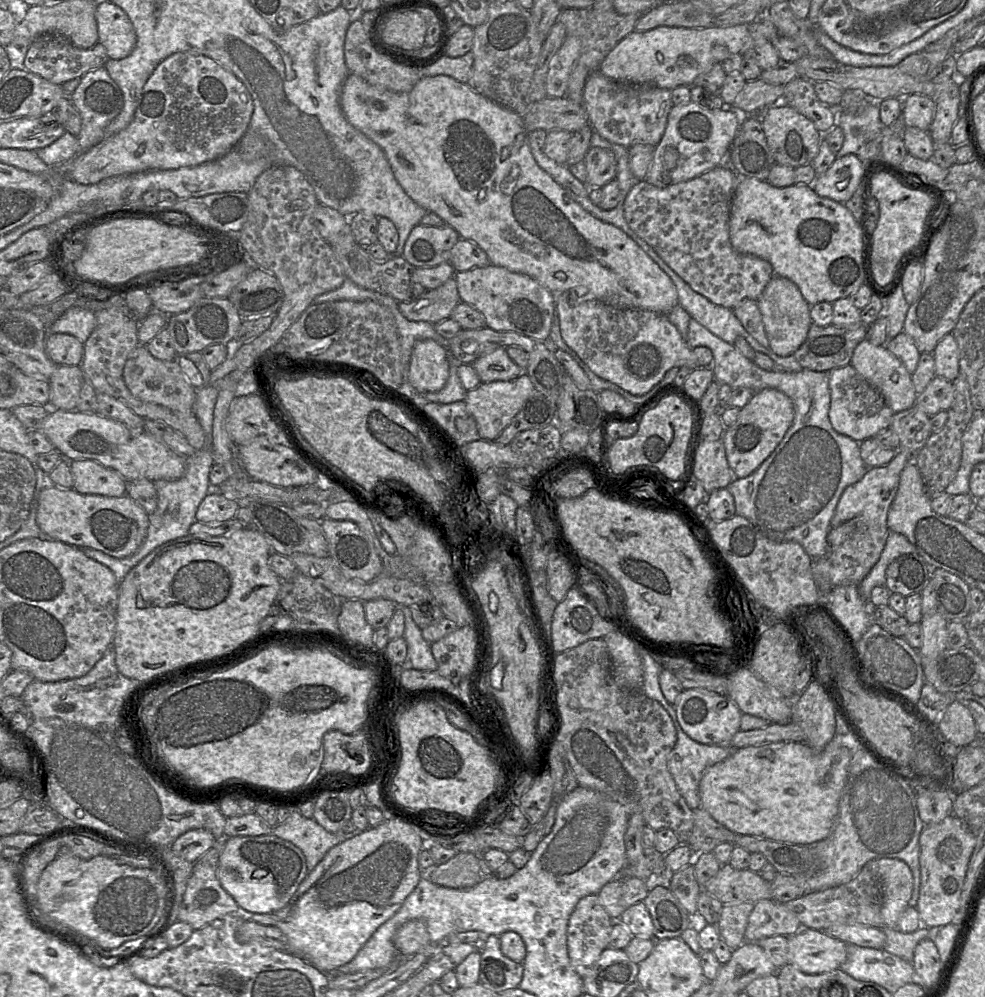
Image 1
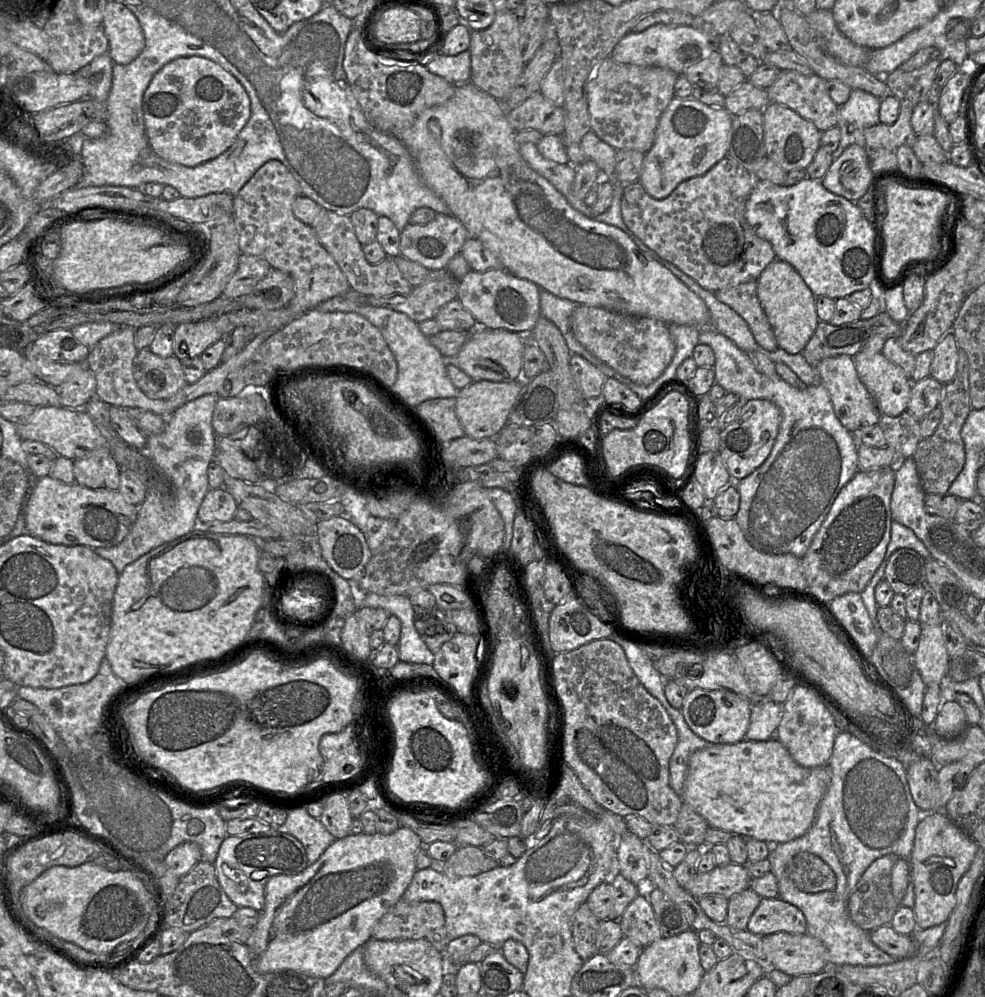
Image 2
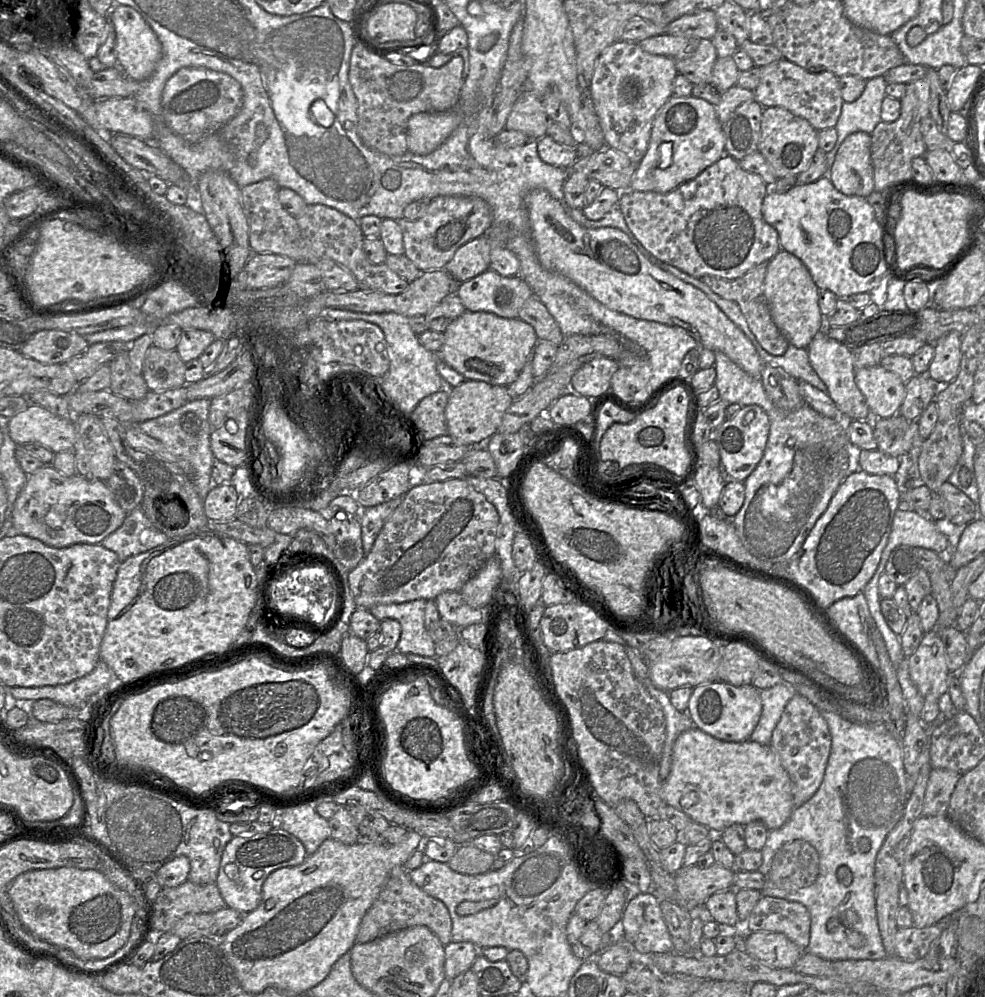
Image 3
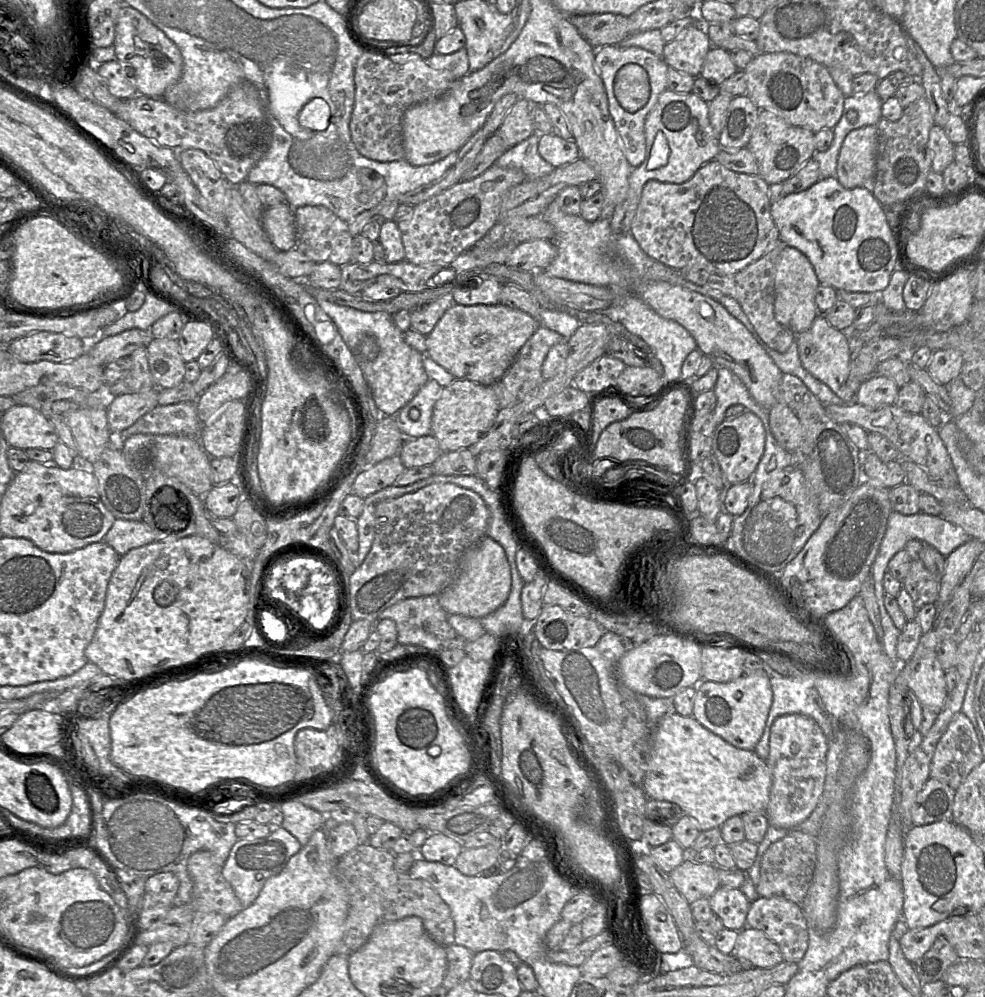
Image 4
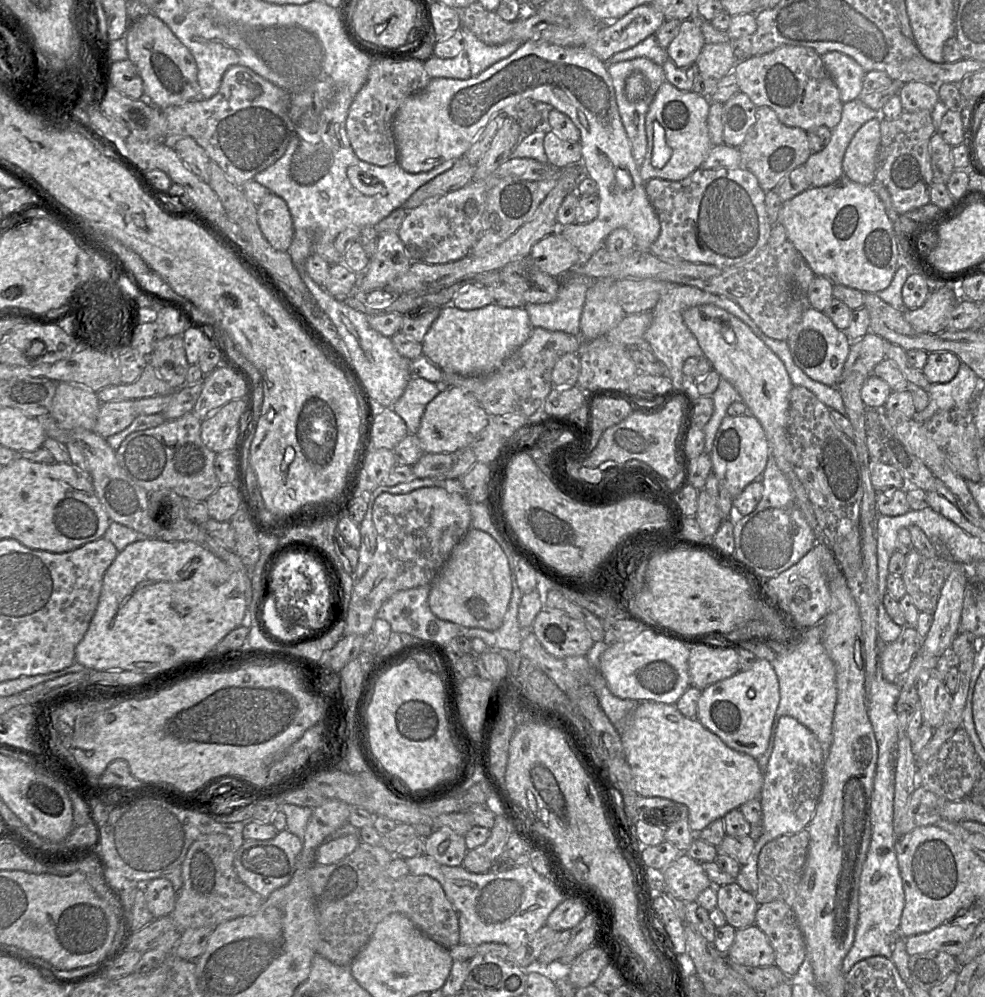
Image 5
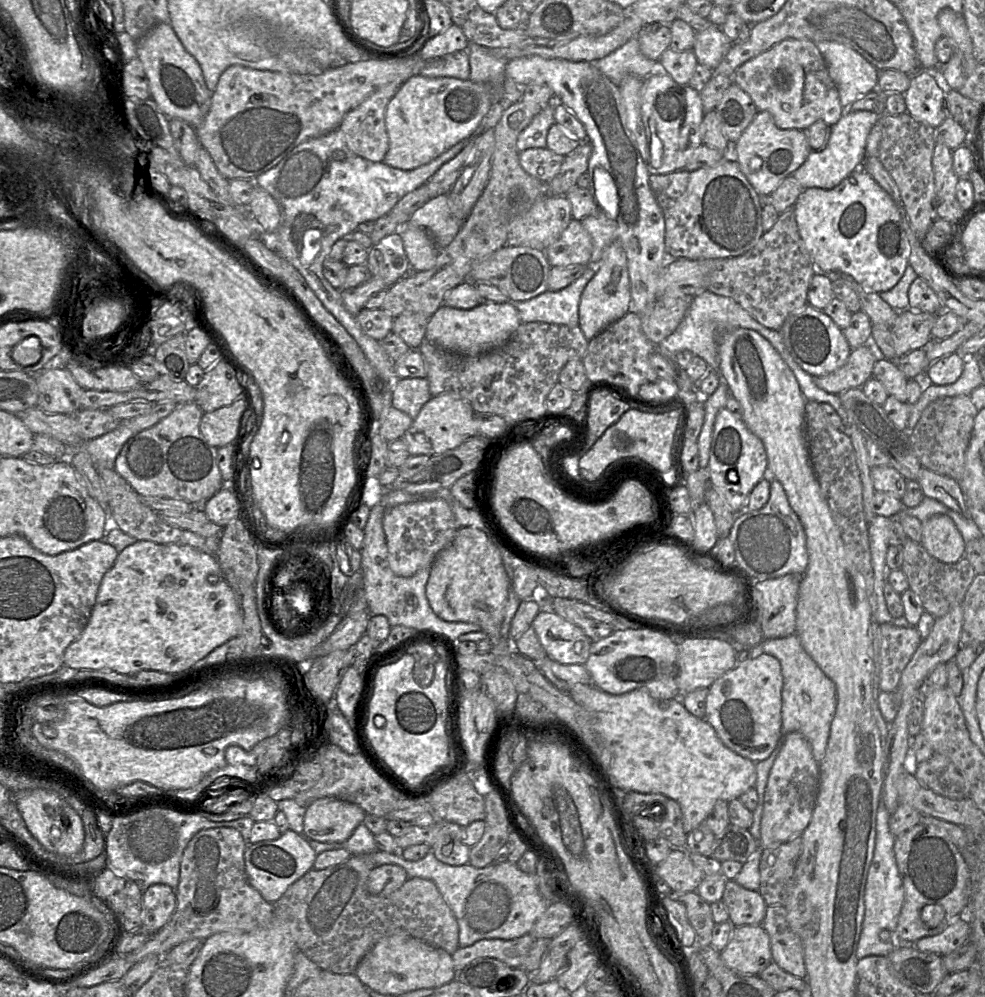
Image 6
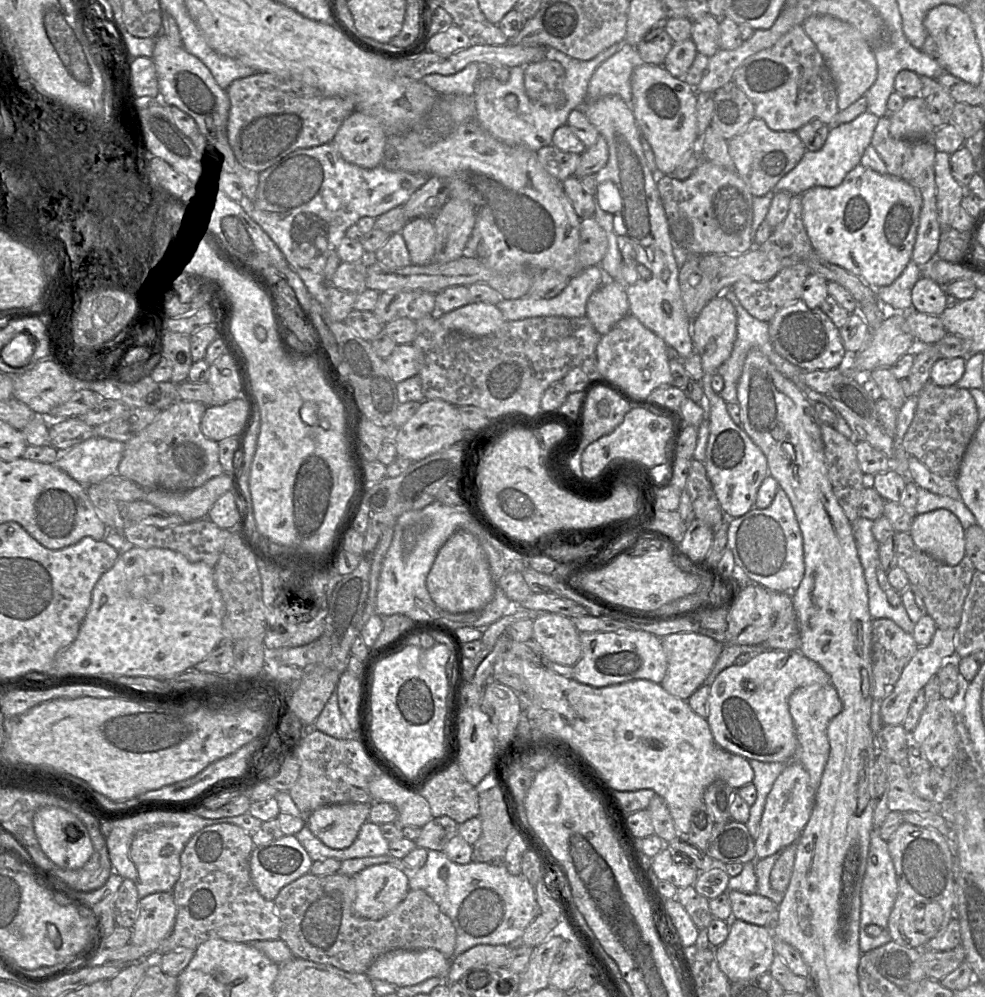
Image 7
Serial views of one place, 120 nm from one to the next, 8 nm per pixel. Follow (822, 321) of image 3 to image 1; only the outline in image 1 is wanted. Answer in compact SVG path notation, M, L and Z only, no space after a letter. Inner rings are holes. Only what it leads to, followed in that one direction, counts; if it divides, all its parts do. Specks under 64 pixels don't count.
M773 275L760 297L757 299L762 315L765 332L769 340L769 349L778 356L791 356L807 337L812 323L810 305L803 298L799 288L791 280Z

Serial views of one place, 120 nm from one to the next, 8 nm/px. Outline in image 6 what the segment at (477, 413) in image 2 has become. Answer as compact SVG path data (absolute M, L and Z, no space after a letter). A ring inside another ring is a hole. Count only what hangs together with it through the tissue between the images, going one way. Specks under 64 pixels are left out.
M440 394L432 396L413 419L411 426L404 433L410 455L435 455L454 449L476 435L474 410L470 404L459 396Z

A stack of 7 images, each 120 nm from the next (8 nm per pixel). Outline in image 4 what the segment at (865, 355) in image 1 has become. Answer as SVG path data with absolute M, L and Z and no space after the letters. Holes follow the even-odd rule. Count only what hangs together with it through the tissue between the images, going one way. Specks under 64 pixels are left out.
M874 375L860 384L855 394L855 401L873 409L893 405L899 389L894 380L886 376Z

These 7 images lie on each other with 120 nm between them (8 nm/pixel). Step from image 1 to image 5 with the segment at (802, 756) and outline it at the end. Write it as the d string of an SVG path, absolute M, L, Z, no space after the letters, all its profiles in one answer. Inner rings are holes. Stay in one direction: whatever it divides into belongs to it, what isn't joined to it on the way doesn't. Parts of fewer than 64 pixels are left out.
M639 703L622 726L621 742L637 794L685 805L694 833L748 800L759 798L763 774L757 760L728 747L697 718L685 717L675 704Z

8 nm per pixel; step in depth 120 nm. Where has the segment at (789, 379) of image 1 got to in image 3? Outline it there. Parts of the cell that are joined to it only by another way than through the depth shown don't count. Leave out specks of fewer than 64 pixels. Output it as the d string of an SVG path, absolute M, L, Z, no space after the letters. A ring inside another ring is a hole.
M720 351L715 354L716 380L720 399L728 404L741 406L758 405L768 415L770 432L764 455L744 480L745 500L740 510L732 518L732 524L744 547L753 556L771 563L788 563L801 549L819 517L827 509L830 500L840 484L859 467L856 465L856 448L846 432L846 417L835 420L821 415L805 403L792 413L778 410L766 394L761 378L755 378L734 363Z

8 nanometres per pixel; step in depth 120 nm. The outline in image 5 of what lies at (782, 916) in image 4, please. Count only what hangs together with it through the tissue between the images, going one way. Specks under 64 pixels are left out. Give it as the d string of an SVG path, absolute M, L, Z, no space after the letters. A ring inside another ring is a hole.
M779 900L761 904L756 911L755 925L766 935L774 950L775 965L793 977L806 956L806 943L792 908Z

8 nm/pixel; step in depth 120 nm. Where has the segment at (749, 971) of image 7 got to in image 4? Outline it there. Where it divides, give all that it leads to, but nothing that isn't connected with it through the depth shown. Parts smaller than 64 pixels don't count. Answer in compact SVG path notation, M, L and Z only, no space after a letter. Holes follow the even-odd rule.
M746 926L739 931L733 955L744 968L771 968L783 962L779 946L760 930Z

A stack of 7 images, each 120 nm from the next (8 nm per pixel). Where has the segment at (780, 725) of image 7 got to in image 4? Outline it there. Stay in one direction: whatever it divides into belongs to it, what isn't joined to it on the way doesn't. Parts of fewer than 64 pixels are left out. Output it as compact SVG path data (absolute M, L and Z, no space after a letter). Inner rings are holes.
M757 670L725 683L701 680L698 686L691 687L696 689L692 713L694 719L736 748L755 749L773 700L769 675L765 670Z

